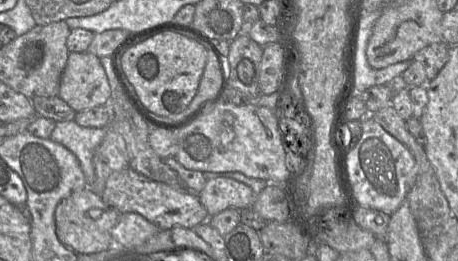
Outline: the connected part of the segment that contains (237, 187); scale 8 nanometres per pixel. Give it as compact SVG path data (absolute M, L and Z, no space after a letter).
M227 177L208 179L198 193L200 202L210 215L216 215L227 208L243 209L252 205L253 190L246 184Z

